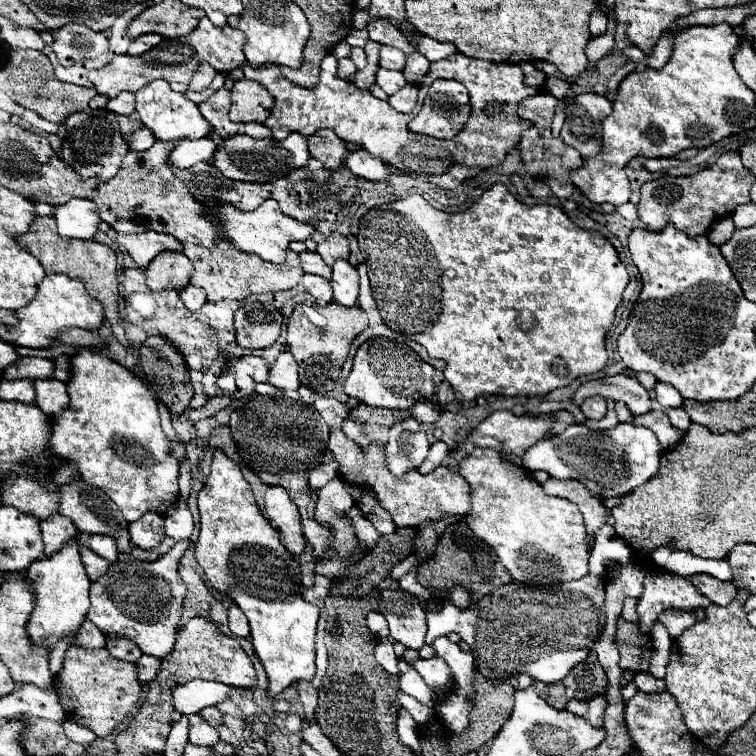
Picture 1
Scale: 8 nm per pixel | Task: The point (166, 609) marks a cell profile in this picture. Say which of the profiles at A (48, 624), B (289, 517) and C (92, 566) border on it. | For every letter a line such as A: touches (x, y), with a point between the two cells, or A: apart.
A: touches (89, 599)
B: apart
C: touches (102, 575)

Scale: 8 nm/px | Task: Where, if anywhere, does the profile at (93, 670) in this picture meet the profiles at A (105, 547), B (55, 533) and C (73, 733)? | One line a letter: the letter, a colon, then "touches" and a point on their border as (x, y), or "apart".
A: apart
B: apart
C: touches (83, 726)

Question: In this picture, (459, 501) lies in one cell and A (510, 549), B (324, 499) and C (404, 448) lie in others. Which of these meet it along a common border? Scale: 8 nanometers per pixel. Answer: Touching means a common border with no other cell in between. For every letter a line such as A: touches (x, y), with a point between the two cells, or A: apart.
A: touches (469, 490)
B: touches (343, 480)
C: touches (390, 471)

